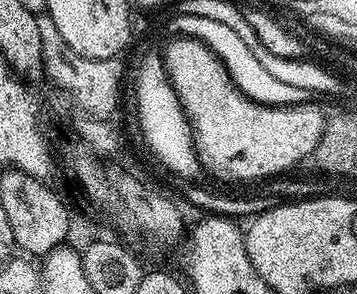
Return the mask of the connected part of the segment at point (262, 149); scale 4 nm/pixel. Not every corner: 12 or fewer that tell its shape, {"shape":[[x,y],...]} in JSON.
{"shape":[[191,38],[163,49],[200,166],[260,176],[300,160],[315,103],[271,108]]}

